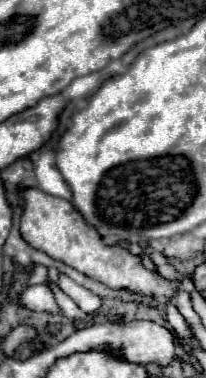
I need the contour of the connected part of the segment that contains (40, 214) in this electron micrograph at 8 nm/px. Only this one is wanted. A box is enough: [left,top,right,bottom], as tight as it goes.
[18,187,178,299]

